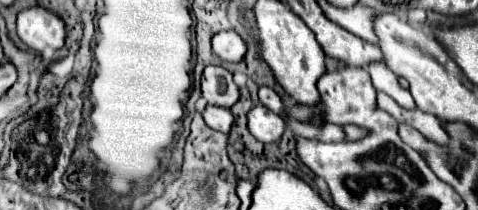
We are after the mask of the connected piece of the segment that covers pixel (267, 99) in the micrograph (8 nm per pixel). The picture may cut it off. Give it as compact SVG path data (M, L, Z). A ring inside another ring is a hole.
M260 87L258 95L260 95L264 107L268 107L270 111L282 115L282 107L284 107L284 105L282 105L282 99L278 97L278 93L276 93L274 89L270 89L270 87Z

